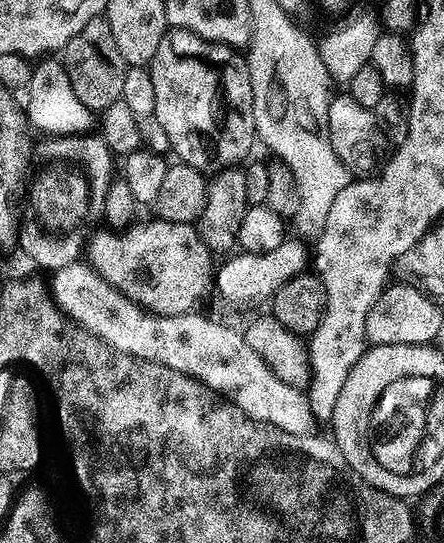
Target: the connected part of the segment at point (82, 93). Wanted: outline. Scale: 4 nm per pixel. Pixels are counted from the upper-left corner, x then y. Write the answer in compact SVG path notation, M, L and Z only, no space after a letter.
M103 16L93 17L77 37L68 41L61 51L61 62L69 73L69 85L73 85L73 93L81 105L85 105L93 113L101 113L113 101L123 97L125 89L125 73L128 66L121 57L121 49L117 49L117 41L113 37L113 29L109 29L109 21Z

